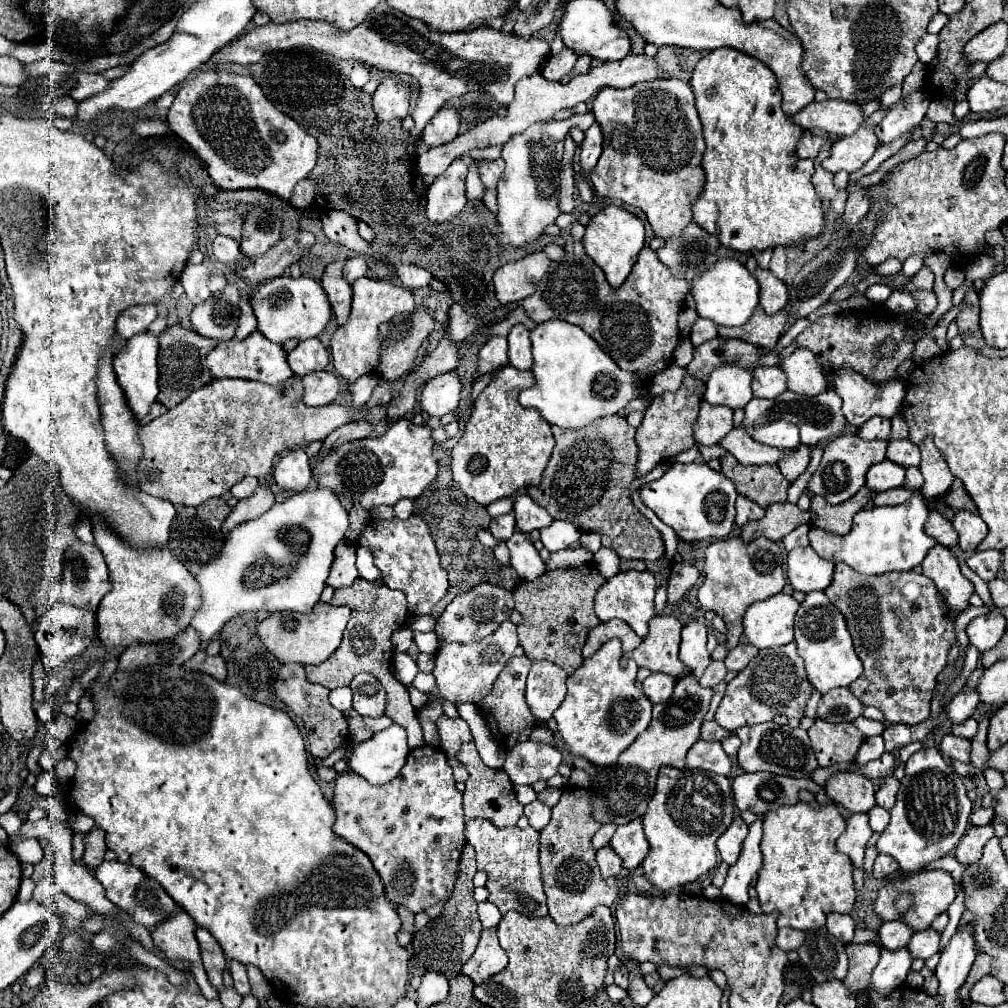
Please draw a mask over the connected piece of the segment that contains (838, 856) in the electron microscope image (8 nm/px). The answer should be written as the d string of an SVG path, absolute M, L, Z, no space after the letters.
M796 803L764 815L762 869L756 891L762 911L778 913L778 927L820 929L826 925L828 913L852 913L856 899L852 861L836 849L836 839L844 831L846 821L834 803Z

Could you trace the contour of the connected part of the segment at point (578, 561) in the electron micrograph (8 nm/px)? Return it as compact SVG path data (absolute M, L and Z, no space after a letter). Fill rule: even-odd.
M582 547L578 549L566 549L566 551L558 551L558 553L550 553L550 559L546 561L546 569L560 569L560 567L570 567L570 565L582 565L592 561L594 555L586 553Z

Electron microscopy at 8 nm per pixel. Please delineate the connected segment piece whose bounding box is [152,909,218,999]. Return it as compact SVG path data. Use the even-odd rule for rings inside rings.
M182 909L166 919L158 929L152 931L152 939L156 941L154 945L172 961L188 961L190 971L206 999L218 999L218 991L210 985L206 971L202 967L200 959L200 947L196 941L196 923L190 919L188 913Z

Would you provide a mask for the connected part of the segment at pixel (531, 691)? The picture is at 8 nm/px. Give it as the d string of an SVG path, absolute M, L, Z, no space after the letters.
M534 661L526 681L526 703L538 721L548 721L566 695L566 671L550 661Z

